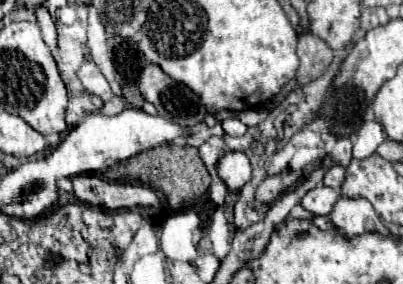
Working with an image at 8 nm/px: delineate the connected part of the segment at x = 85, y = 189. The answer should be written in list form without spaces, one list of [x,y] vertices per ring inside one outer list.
[[[80,174],[72,178],[74,194],[94,206],[102,208],[134,208],[134,206],[154,206],[160,208],[160,200],[152,188],[146,185],[118,184],[106,182],[98,176]]]

